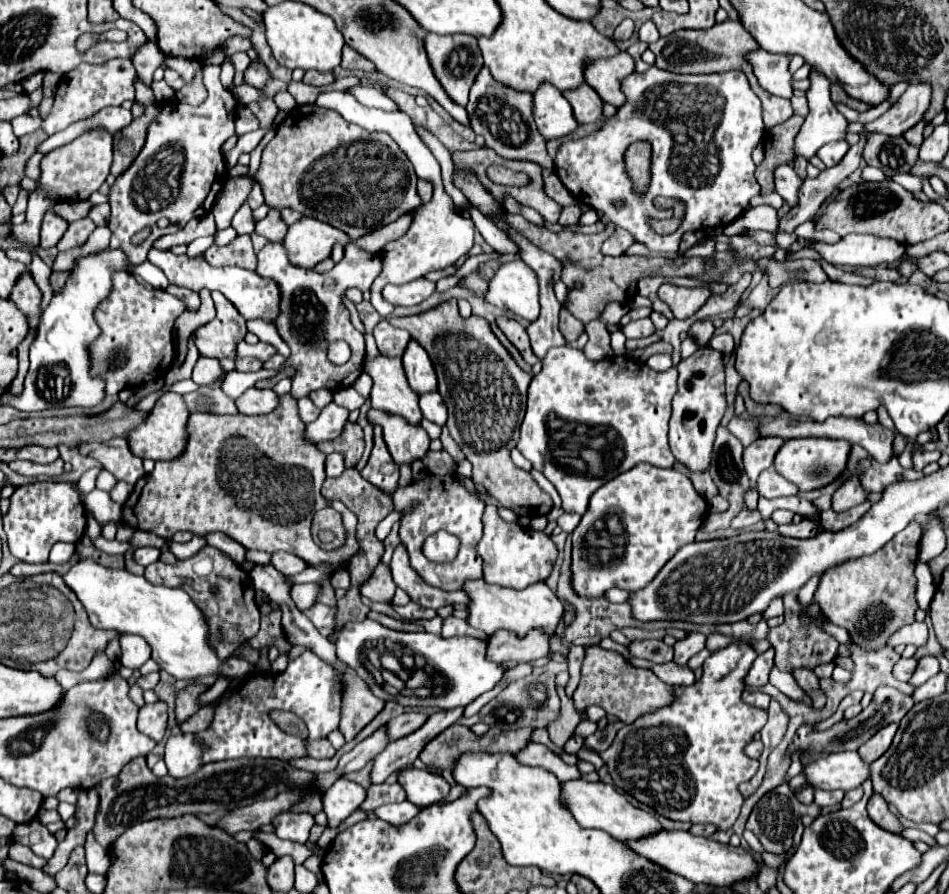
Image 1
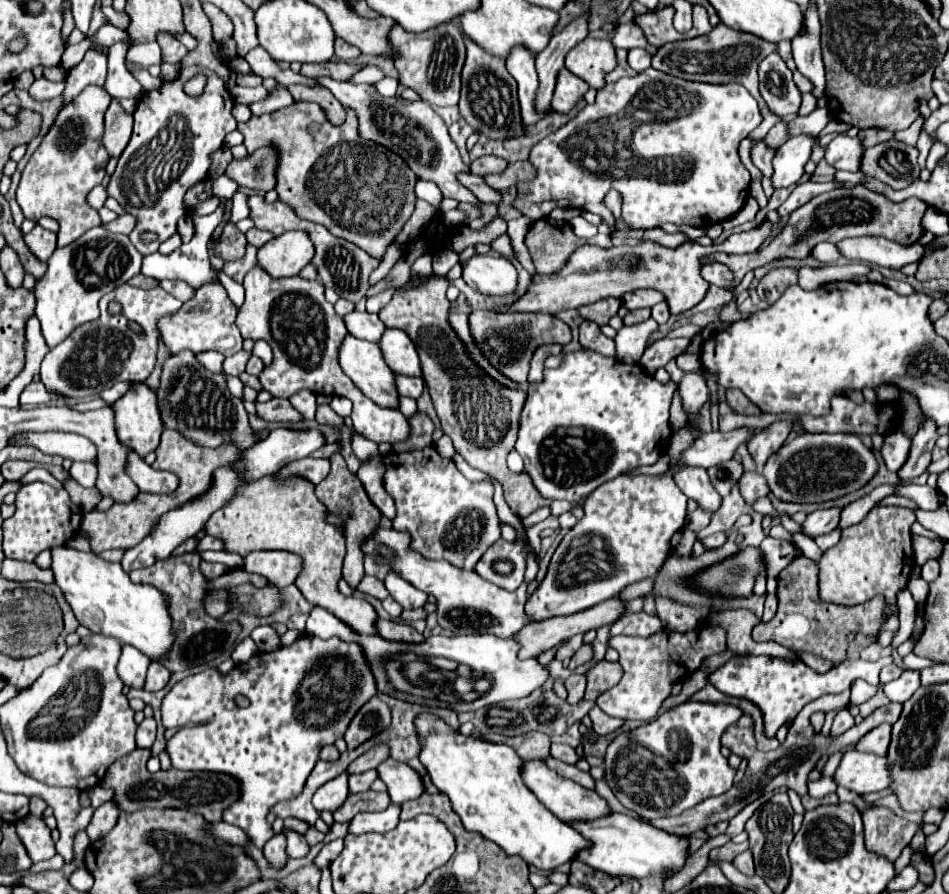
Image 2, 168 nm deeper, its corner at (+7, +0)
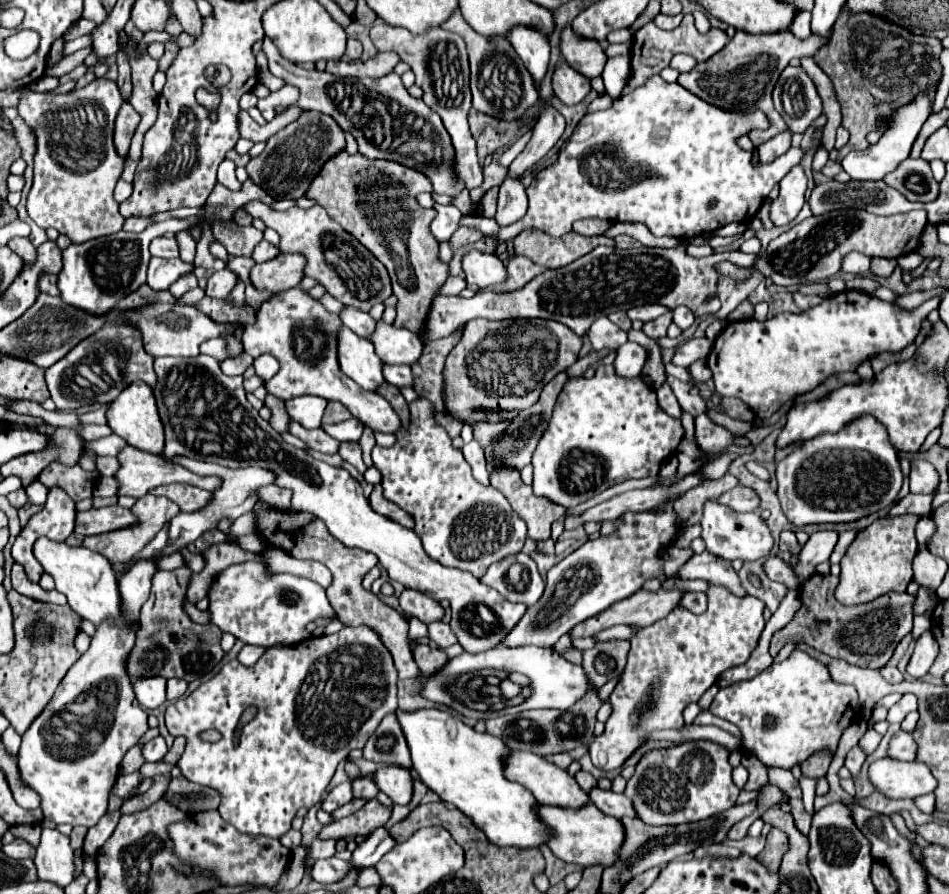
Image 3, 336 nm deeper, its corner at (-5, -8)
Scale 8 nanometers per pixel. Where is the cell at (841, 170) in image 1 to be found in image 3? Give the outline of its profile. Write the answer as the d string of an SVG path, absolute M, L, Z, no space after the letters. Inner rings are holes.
M679 243L673 249L653 249L643 245L633 249L598 246L561 269L537 275L523 289L513 293L481 291L475 293L475 297L471 299L439 295L431 305L431 315L427 319L427 335L423 335L423 339L433 341L445 337L463 323L477 317L485 317L491 321L531 317L553 319L567 325L581 337L595 319L621 309L627 311L629 305L635 307L645 303L661 303L671 309L685 305L695 311L695 317L714 315L721 308L721 302L717 298L717 275L713 271L713 265L725 259L737 263L739 267L751 267L755 263L753 253L743 253L739 249L695 259L687 255L687 243ZM610 254L611 259L602 259Z

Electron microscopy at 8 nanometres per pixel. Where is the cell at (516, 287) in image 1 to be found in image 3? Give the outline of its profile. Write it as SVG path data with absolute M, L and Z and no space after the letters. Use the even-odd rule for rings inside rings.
M471 251L463 257L463 271L467 275L467 283L477 285L479 289L501 285L509 279L505 265L495 255L481 251Z

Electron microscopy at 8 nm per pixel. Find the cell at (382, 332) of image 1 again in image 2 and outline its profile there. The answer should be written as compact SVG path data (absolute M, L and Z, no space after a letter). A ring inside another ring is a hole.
M351 311L345 317L345 327L351 335L365 339L365 341L373 341L377 343L379 337L385 331L385 325L381 323L381 319L375 313L359 313L359 311Z

